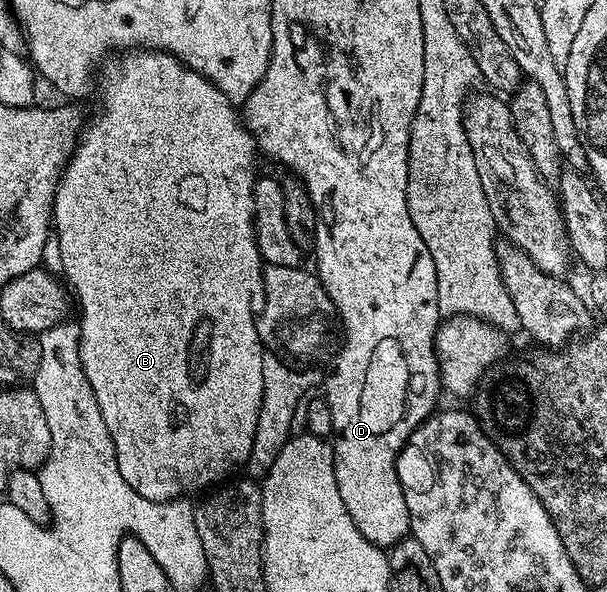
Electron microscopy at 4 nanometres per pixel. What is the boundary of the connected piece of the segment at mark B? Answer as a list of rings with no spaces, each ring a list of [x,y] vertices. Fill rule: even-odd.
[[[129,49],[122,55],[125,55],[122,59],[110,58],[110,63],[100,68],[101,112],[84,124],[77,146],[57,182],[51,227],[61,254],[60,274],[67,280],[76,306],[77,303],[81,306],[83,373],[91,385],[91,393],[95,393],[99,413],[103,413],[103,425],[111,433],[119,473],[123,473],[139,497],[165,503],[168,499],[196,496],[228,480],[236,467],[248,464],[251,441],[255,441],[255,425],[263,401],[263,344],[257,332],[255,309],[265,304],[265,267],[253,232],[255,144],[249,128],[239,118],[238,108],[215,89],[210,79],[186,67],[175,55],[152,49]]]

